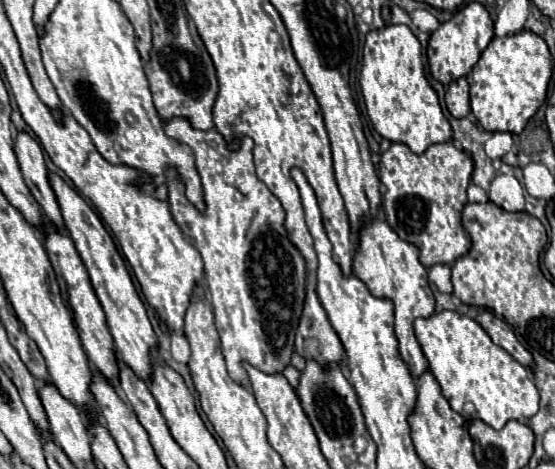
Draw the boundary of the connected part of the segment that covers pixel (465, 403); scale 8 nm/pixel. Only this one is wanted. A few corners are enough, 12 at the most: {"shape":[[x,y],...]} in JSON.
{"shape":[[457,311],[415,337],[451,409],[499,431],[539,411],[527,369]]}

